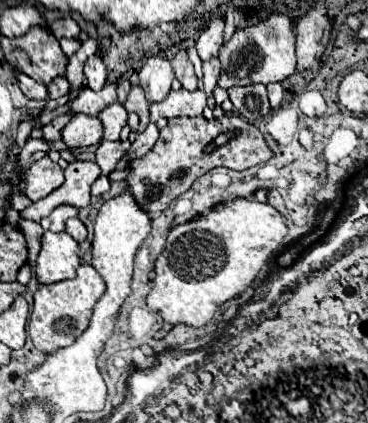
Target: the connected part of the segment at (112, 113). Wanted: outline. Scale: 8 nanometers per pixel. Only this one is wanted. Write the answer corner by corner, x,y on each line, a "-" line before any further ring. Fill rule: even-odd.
115,103
107,109
103,109
99,113
99,119
103,121
103,127
105,127
103,139
105,141
117,141
119,135
121,135
121,129
127,125
127,111
125,111
123,105

